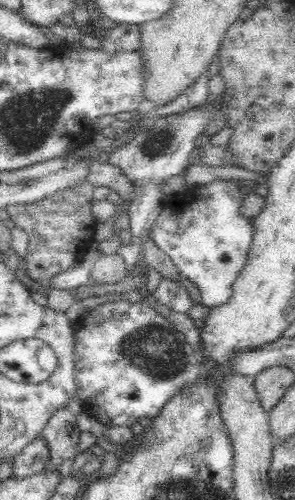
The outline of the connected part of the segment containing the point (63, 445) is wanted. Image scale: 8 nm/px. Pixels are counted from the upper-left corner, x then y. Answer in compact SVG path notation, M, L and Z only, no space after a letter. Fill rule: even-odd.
M64 407L55 409L41 433L49 450L44 471L57 471L63 461L75 458L79 453L79 435L81 430L77 427L77 414Z

